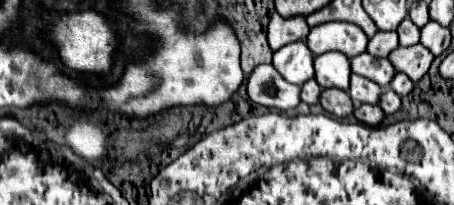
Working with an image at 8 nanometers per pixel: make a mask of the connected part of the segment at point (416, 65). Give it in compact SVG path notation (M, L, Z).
M416 44L416 46L398 46L394 52L390 52L390 62L392 66L396 68L396 72L402 72L406 74L412 82L418 82L430 68L434 56L422 46L422 44Z

